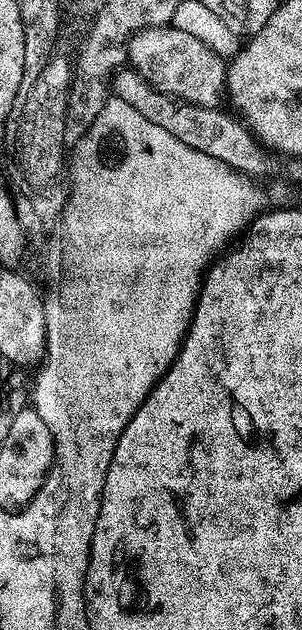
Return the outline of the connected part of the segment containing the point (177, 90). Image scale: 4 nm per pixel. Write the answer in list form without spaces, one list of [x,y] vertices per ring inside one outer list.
[[[174,27],[142,29],[125,48],[130,68],[157,91],[210,109],[216,108],[219,100],[224,100],[228,62],[193,39],[193,35],[185,35],[185,31]]]

